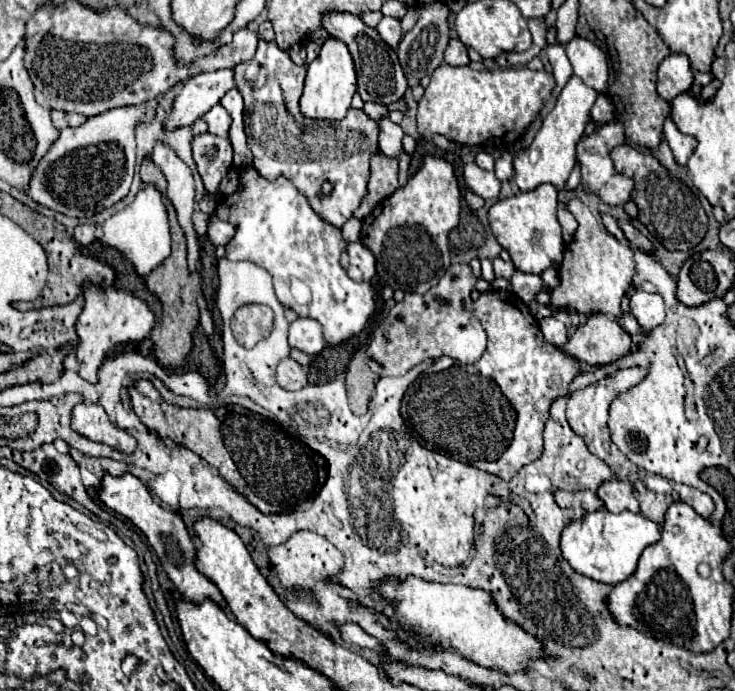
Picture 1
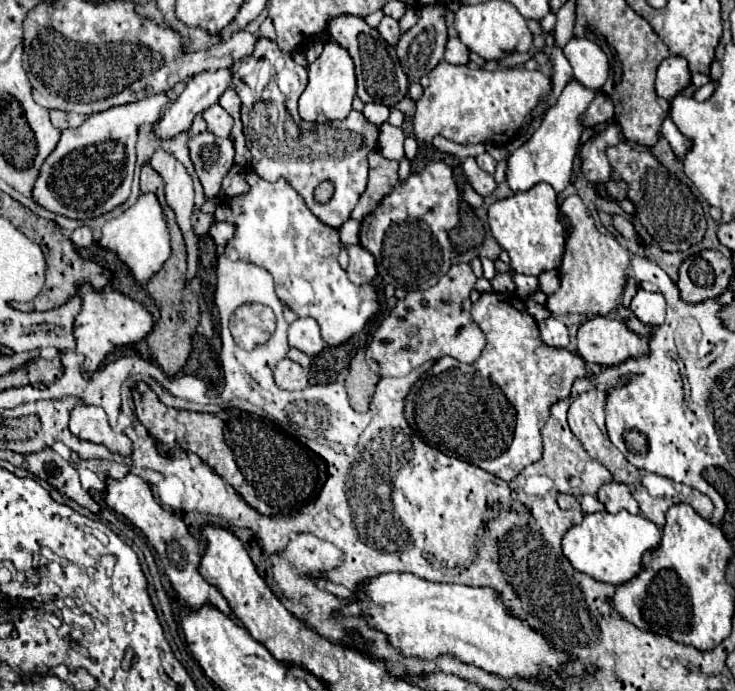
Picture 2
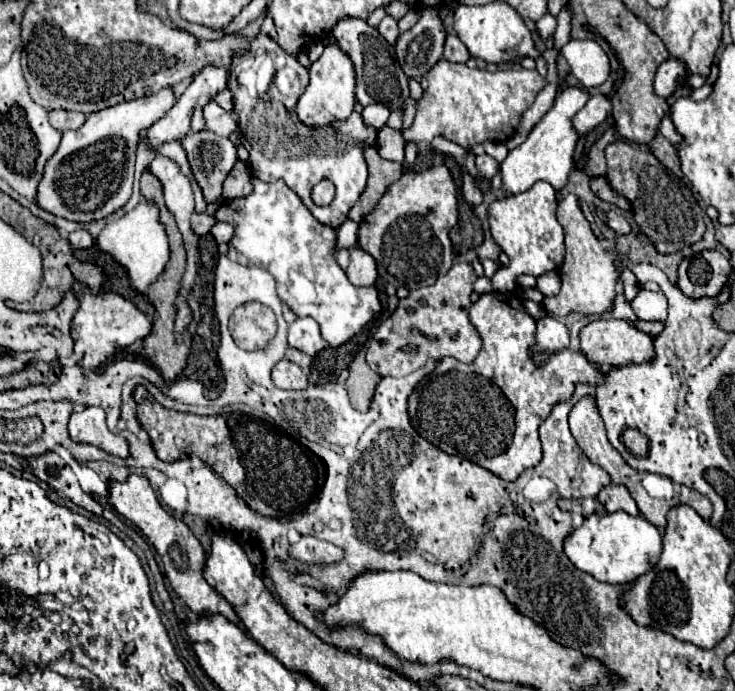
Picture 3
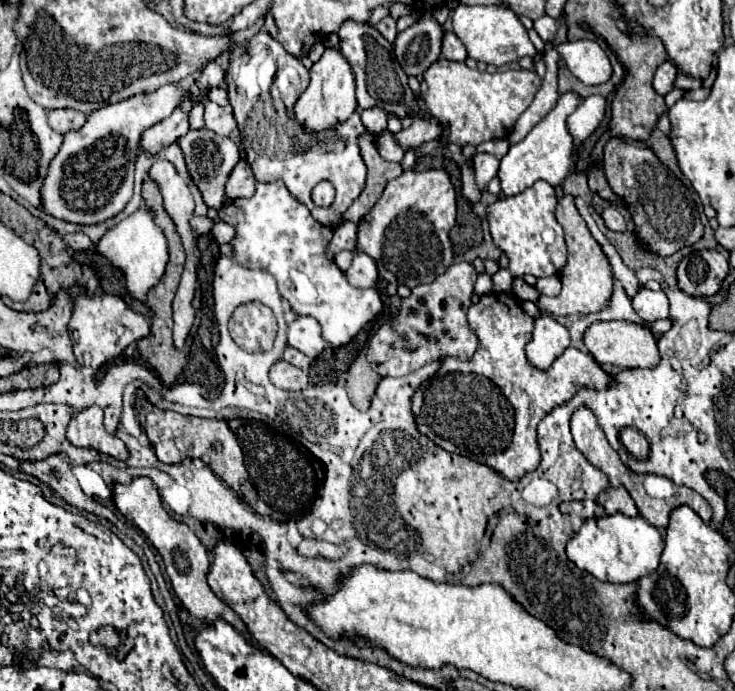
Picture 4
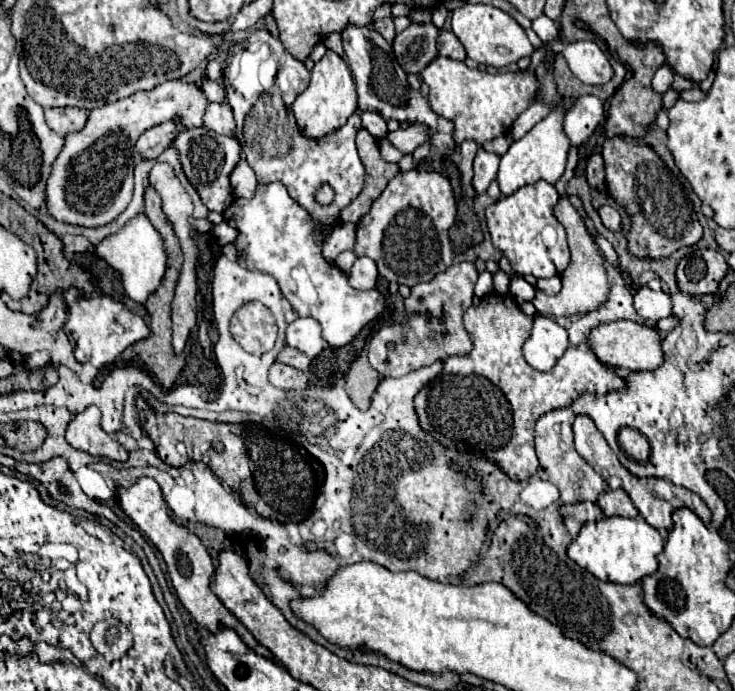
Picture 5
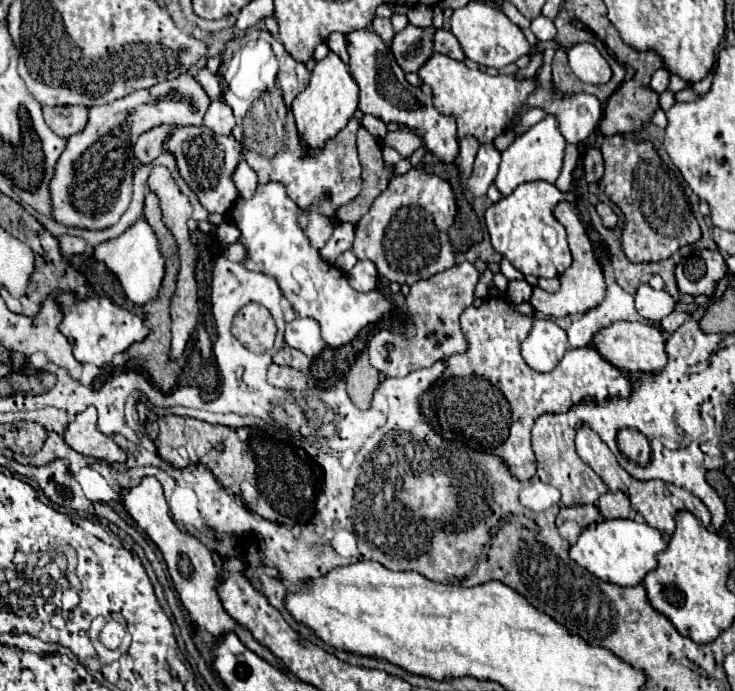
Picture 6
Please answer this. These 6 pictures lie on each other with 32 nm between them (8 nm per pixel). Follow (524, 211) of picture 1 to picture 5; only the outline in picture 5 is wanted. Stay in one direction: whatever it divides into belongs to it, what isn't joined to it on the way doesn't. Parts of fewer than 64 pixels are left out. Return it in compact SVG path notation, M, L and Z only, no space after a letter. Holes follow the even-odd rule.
M538 180L536 184L520 188L512 196L502 196L486 208L486 222L492 242L510 260L514 274L550 278L568 266L570 252L566 244L566 232L552 212L558 198L560 196L552 184ZM498 270L498 274L493 276L493 289L497 294L505 295L508 293L510 286L510 276L502 270Z

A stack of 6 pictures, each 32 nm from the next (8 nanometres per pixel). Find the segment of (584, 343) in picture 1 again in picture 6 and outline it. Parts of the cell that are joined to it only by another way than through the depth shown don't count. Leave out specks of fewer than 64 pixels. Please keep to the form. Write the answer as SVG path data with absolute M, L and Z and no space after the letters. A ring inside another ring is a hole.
M624 320L614 322L594 334L592 346L604 360L608 360L616 368L628 370L628 372L650 372L652 374L652 372L658 372L660 368L664 368L664 364L668 360L668 356L664 352L662 332L650 324L640 324L640 322L624 322Z

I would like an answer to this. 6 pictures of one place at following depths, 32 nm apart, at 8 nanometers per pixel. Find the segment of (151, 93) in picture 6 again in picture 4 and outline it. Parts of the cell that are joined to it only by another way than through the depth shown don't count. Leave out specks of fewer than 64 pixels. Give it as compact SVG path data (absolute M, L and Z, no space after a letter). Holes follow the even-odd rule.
M166 84L156 92L132 96L88 114L84 128L64 134L64 142L48 166L40 188L42 208L56 218L76 224L98 224L122 212L132 198L134 160L142 132L168 118L168 112L172 112L186 94L188 90ZM196 104L190 112L190 130L200 130L204 128L204 120L202 120L202 114L204 114L204 104Z

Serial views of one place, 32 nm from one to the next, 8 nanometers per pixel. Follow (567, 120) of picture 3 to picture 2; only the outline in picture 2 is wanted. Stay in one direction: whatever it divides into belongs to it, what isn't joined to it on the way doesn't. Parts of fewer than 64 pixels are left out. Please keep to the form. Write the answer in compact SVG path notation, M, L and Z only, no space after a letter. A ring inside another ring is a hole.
M572 78L566 88L562 90L558 102L546 112L540 128L532 134L532 138L522 144L518 150L514 150L508 158L508 186L514 192L524 192L530 190L532 186L540 184L540 182L548 182L556 188L556 192L562 192L568 186L570 174L572 174L572 164L576 158L576 148L580 144L580 136L582 136L582 116L586 112L586 108L590 106L590 102L594 100L596 92L586 88L580 80Z

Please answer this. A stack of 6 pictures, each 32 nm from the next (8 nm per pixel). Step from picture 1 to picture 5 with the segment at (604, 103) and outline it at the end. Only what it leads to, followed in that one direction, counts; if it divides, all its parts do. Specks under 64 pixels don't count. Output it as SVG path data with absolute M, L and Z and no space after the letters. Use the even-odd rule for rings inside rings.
M580 96L564 116L564 130L574 146L580 146L604 120L604 100L598 96Z

